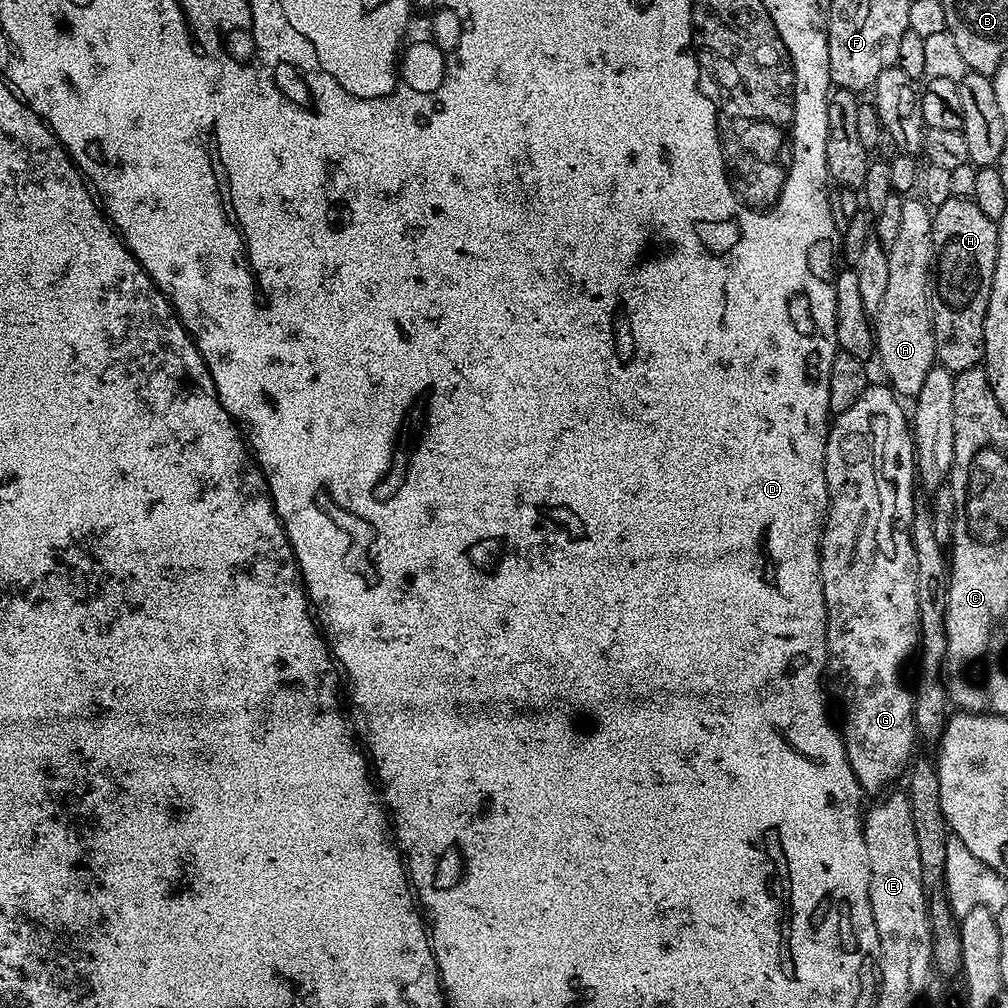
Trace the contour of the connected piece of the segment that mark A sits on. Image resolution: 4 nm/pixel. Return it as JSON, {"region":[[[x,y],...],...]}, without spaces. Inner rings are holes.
{"region":[[[908,198],[904,200],[902,206],[902,222],[900,224],[898,239],[894,242],[894,246],[888,249],[888,277],[886,278],[886,295],[882,298],[882,306],[879,312],[874,316],[874,331],[876,334],[876,351],[875,355],[880,356],[880,364],[884,367],[884,372],[888,375],[887,383],[893,392],[901,398],[914,398],[918,394],[918,390],[922,390],[922,382],[926,382],[926,374],[930,374],[930,370],[937,363],[936,359],[936,343],[934,342],[934,334],[932,333],[932,314],[930,311],[930,269],[932,262],[932,213],[933,209],[925,204],[923,199]]]}

